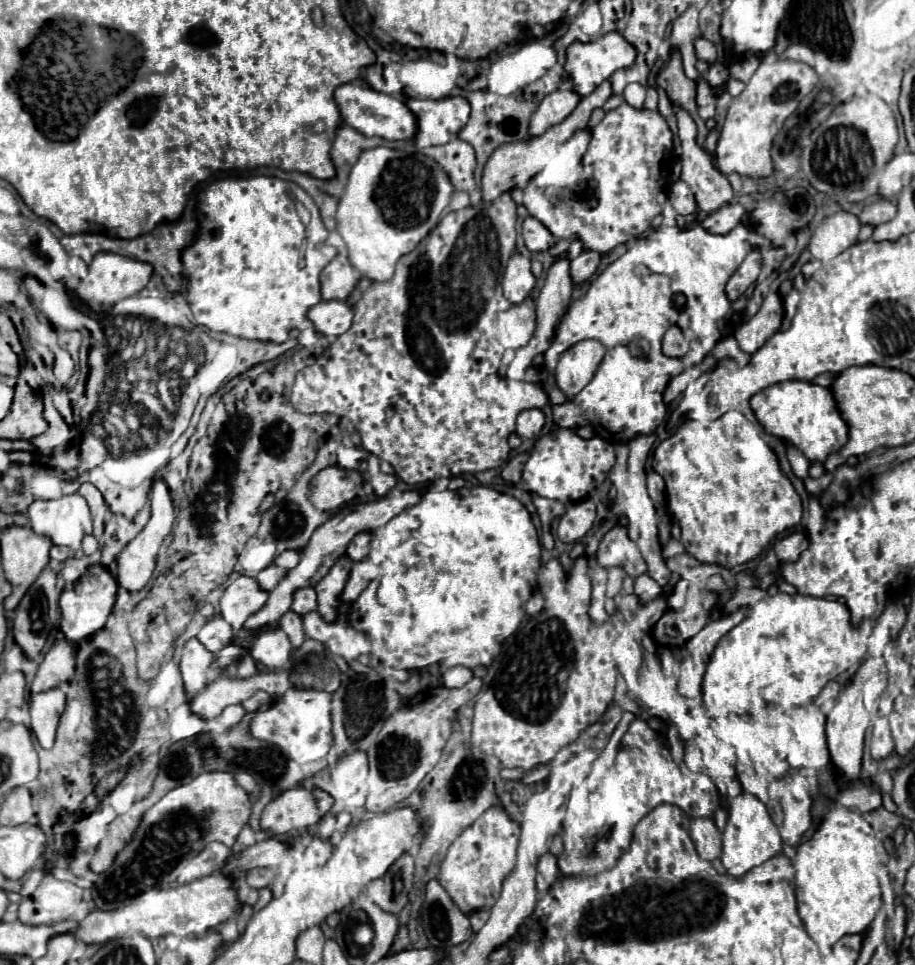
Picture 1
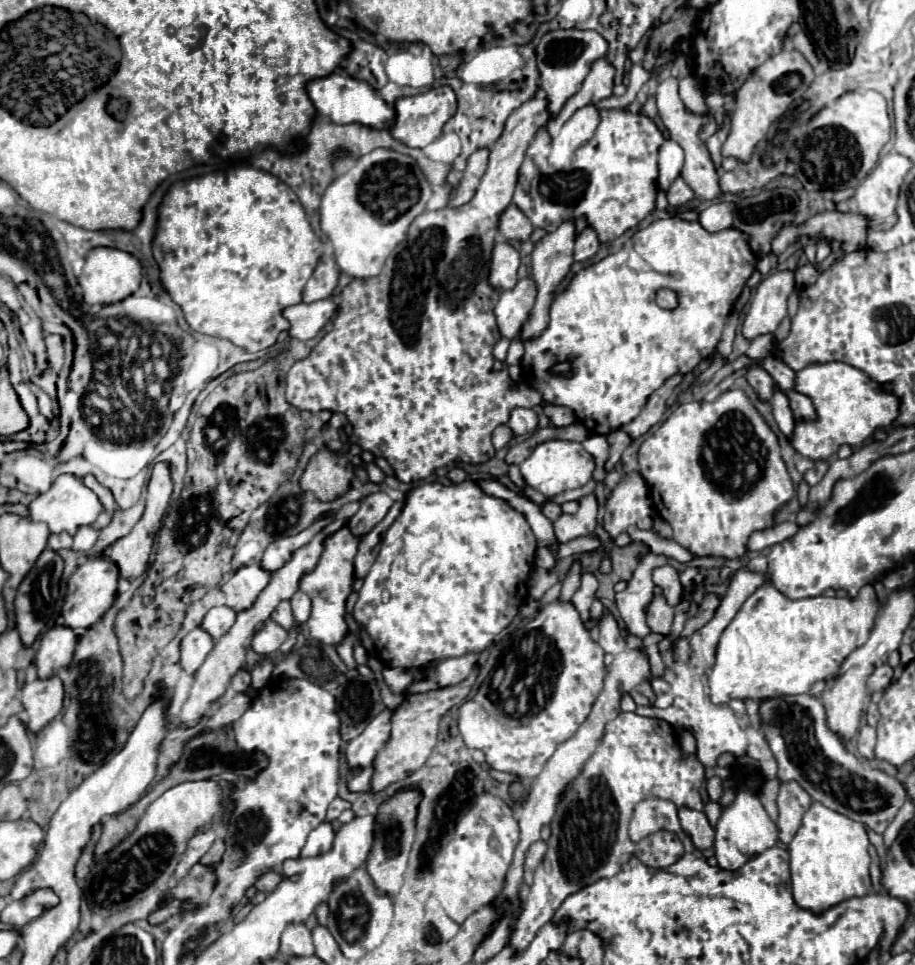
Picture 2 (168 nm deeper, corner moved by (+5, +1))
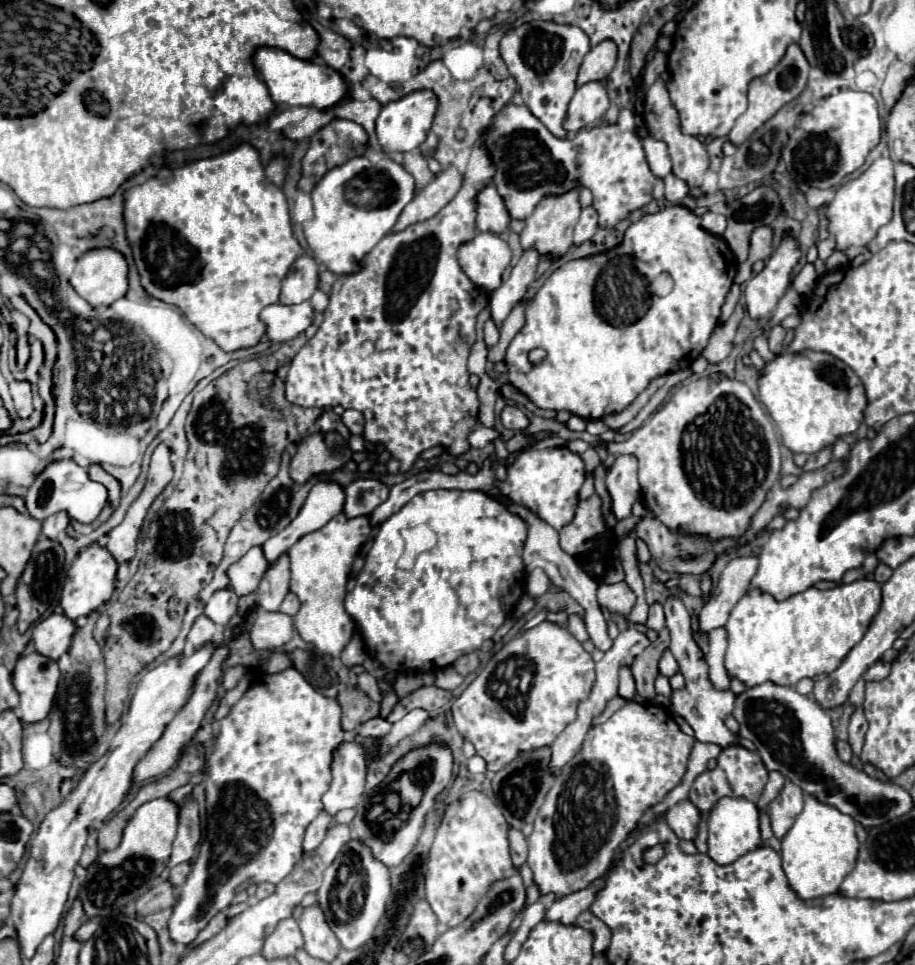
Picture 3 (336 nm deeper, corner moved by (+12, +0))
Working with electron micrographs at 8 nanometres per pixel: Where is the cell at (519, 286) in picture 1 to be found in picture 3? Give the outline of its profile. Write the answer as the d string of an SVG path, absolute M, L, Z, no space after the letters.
M479 233L473 241L459 247L459 263L467 277L485 291L501 285L501 275L509 267L511 249L495 233Z

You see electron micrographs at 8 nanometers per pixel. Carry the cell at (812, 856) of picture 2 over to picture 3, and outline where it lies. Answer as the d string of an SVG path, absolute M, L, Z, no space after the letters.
M807 795L803 811L781 841L781 862L791 889L801 899L817 899L839 891L839 883L855 869L859 841L855 821L835 807Z

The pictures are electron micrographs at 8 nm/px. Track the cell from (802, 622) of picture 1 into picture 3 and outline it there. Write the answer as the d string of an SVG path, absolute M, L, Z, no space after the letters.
M859 579L849 585L833 587L827 591L819 591L815 587L791 595L785 601L775 601L771 595L749 589L747 595L733 607L731 617L725 625L727 631L727 653L725 653L725 669L731 679L739 679L745 687L755 687L765 681L783 687L795 687L803 677L817 677L823 673L835 671L845 655L861 641L871 619L879 611L881 605L881 585L871 579Z

